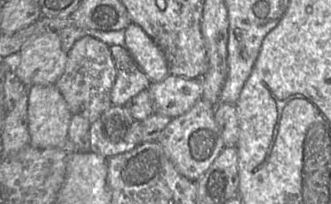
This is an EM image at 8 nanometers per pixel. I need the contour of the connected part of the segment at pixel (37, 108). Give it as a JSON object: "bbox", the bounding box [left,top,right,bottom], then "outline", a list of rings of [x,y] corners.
{"bbox":[27,84,72,149],"outline":[[[55,84],[29,87],[27,113],[30,145],[39,149],[65,145],[72,114]]]}

